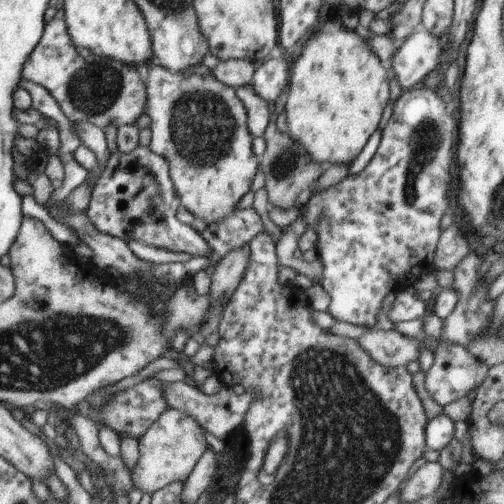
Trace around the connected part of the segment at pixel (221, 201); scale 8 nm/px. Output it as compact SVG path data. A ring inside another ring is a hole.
M152 59L148 60L143 76L147 90L145 114L151 118L149 149L167 160L181 205L195 216L195 220L204 221L206 226L231 215L240 199L250 190L252 178L258 172L258 158L252 152L252 136L246 128L246 108L236 96L235 88L215 79L212 74L202 77L172 72Z

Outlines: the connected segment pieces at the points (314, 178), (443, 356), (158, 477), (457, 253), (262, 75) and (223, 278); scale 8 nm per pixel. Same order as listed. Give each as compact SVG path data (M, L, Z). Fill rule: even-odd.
M274 112L269 117L272 121L263 136L266 150L260 156L260 170L264 173L264 187L268 193L270 207L288 209L294 206L296 196L304 195L315 186L324 175L325 167L313 161L305 151L304 145L300 144L288 130L284 132L278 130L275 122L277 115Z
M441 343L434 353L432 366L425 372L425 387L430 396L445 407L478 388L485 381L488 371L489 366L463 346Z
M168 408L168 412L164 412L158 422L139 440L138 464L131 472L134 488L140 489L143 493L153 494L166 488L167 484L176 481L186 482L198 458L208 448L204 432L200 434L200 427L193 418L188 418L187 413Z
M451 223L444 229L439 247L436 248L436 268L452 270L470 252L468 241L461 230Z
M274 55L272 60L256 67L252 82L254 92L266 102L274 102L286 88L290 76L286 60L281 55Z
M249 245L236 249L228 255L224 255L212 270L212 284L210 294L215 298L215 304L207 324L198 334L200 340L210 335L213 330L219 328L222 314L226 310L226 304L243 280L249 263Z

